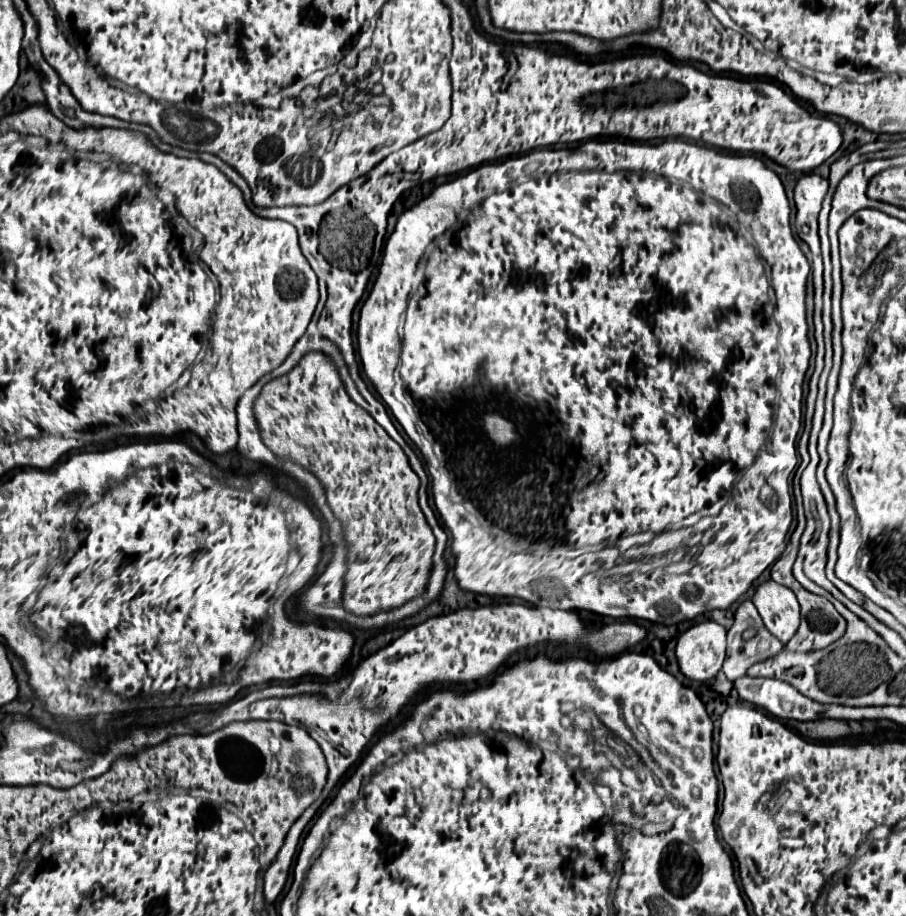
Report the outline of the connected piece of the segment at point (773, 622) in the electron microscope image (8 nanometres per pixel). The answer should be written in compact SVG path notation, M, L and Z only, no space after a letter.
M766 581L756 589L752 601L764 627L782 643L788 643L800 625L800 605L796 595L776 581Z

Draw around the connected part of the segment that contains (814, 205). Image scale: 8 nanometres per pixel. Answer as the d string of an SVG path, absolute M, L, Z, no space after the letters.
M802 175L794 189L796 201L796 233L798 237L808 243L812 251L812 277L814 277L814 291L822 293L822 255L820 255L820 239L818 239L818 213L822 207L822 199L828 191L828 179L820 175Z

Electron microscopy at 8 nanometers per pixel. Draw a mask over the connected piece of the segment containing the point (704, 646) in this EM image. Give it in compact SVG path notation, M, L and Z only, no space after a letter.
M702 621L678 637L678 665L692 681L712 679L726 657L726 629L714 621Z

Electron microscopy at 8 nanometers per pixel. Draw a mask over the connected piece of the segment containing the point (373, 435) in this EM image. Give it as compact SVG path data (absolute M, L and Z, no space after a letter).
M314 351L304 355L296 369L264 385L254 405L254 413L264 443L278 457L290 457L322 479L328 503L344 523L344 537L350 543L344 589L346 609L354 615L372 615L376 611L394 609L420 595L432 567L434 535L418 507L418 477L410 469L400 445L394 439L388 439L386 431L368 415L368 411L346 395L332 359Z

